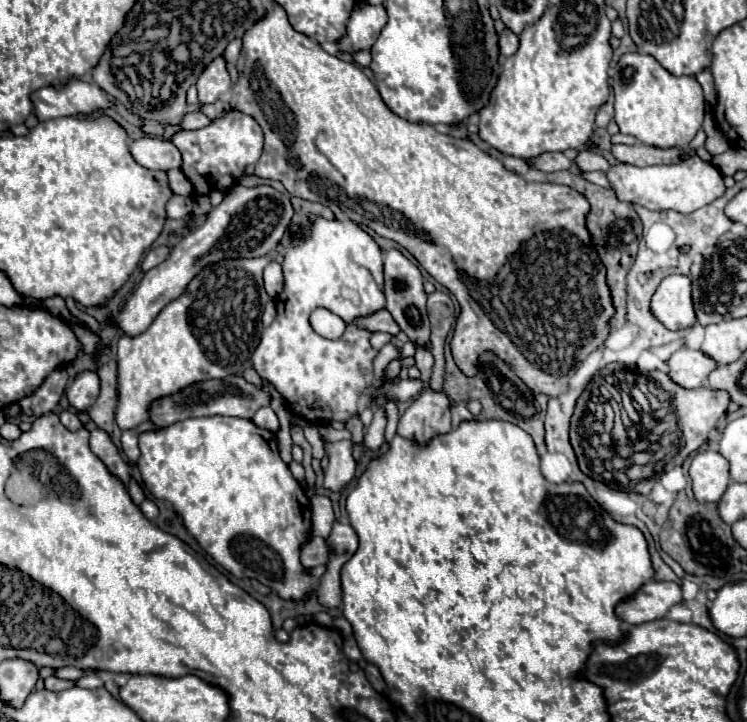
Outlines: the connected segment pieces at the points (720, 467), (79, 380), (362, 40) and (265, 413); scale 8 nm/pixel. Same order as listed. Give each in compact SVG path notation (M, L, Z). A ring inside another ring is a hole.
M699 452L689 468L693 480L693 494L699 502L719 502L731 480L729 464L719 452Z
M83 372L75 378L75 382L69 386L67 390L67 398L69 398L69 404L83 412L87 408L91 408L95 404L99 396L99 378L95 372Z
M367 4L361 10L353 10L347 24L347 34L343 40L337 42L339 50L357 52L371 48L379 38L379 32L385 28L385 24L387 24L387 10L383 6Z
M261 408L257 414L255 414L255 418L253 418L253 422L259 426L259 428L265 428L265 430L271 430L271 432L275 432L277 428L279 428L279 422L277 422L277 416L275 416L275 412L271 410L271 408Z

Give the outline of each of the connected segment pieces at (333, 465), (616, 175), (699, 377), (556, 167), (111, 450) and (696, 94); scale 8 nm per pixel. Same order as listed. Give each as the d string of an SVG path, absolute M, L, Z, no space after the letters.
M349 440L325 444L329 466L325 470L325 488L333 492L341 492L349 486L349 482L355 476L355 458L353 458L353 446Z
M691 156L689 160L675 166L645 166L637 168L631 164L617 164L607 172L607 178L617 192L619 200L641 204L649 210L677 210L681 214L691 214L725 192L723 174L709 162L703 162L699 156Z
M681 348L669 358L669 376L683 388L701 388L707 376L717 368L715 360L701 350Z
M549 152L531 160L531 164L541 172L559 172L559 170L569 170L573 166L573 160L563 152Z
M101 428L91 430L91 452L103 460L103 464L109 468L111 474L129 484L129 466L125 464L117 446L113 444L111 436L105 430Z
M623 54L613 76L615 122L621 134L635 136L655 148L683 148L703 126L705 102L699 82L691 76L669 74L649 54Z

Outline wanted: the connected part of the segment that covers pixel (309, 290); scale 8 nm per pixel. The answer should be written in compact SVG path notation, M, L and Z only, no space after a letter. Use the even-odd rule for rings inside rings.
M311 218L311 220L313 220L311 238L305 240L299 248L289 248L285 252L285 260L281 264L285 284L281 294L275 298L277 316L273 324L263 330L261 342L253 352L251 362L257 374L267 378L275 386L275 390L287 400L289 408L297 416L301 416L303 420L315 426L325 426L331 424L331 420L347 422L351 416L357 416L359 396L373 386L373 360L377 356L377 352L369 344L373 332L365 328L357 328L353 326L353 322L357 318L371 316L385 308L383 252L375 244L375 240L351 220L323 220L323 218ZM319 306L331 310L333 314L345 320L347 330L341 338L329 340L313 332L309 316Z

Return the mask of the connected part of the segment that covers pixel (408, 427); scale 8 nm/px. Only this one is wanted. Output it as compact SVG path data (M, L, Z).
M429 386L417 396L417 400L407 408L399 420L397 434L427 446L435 436L447 434L451 430L449 400L443 392L433 392Z

